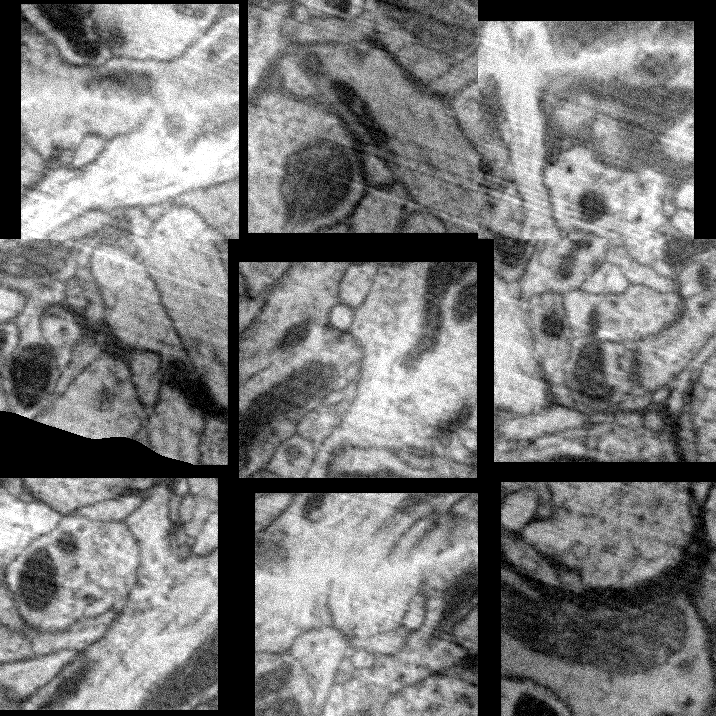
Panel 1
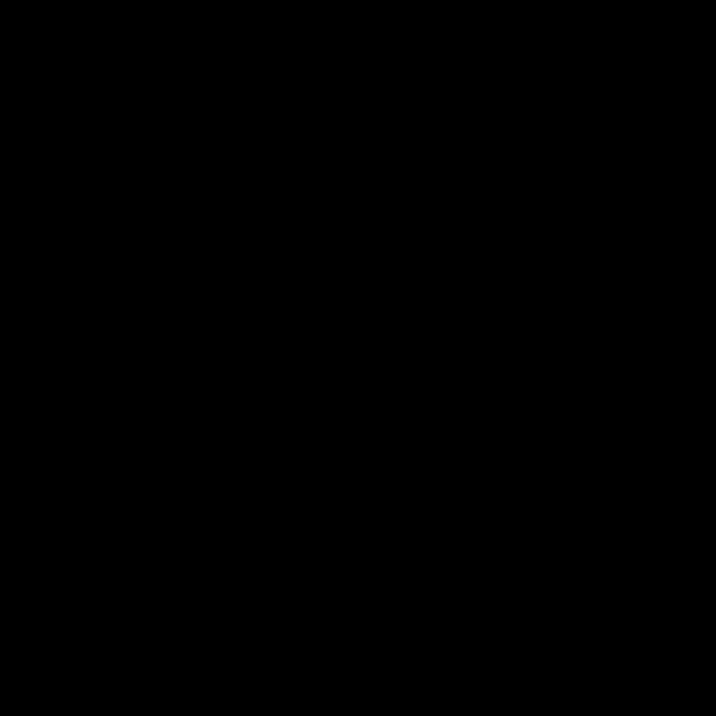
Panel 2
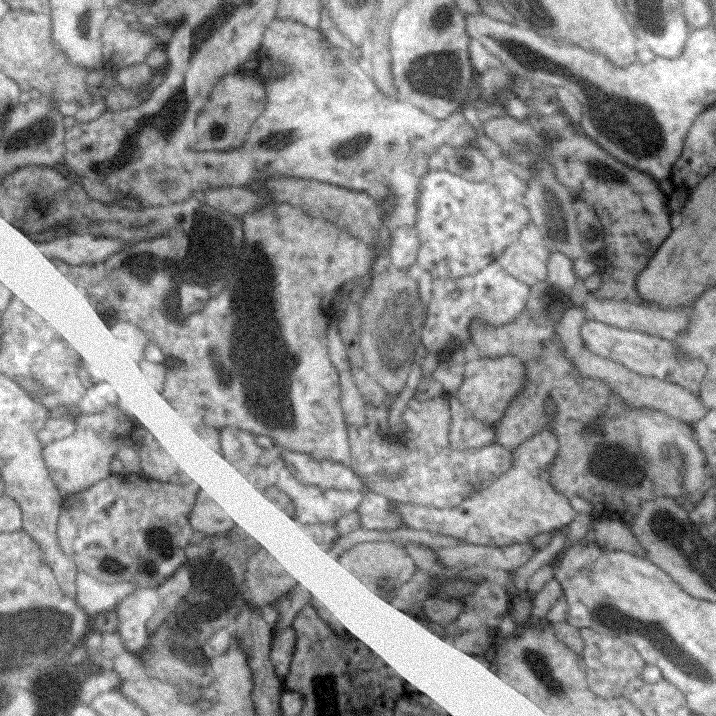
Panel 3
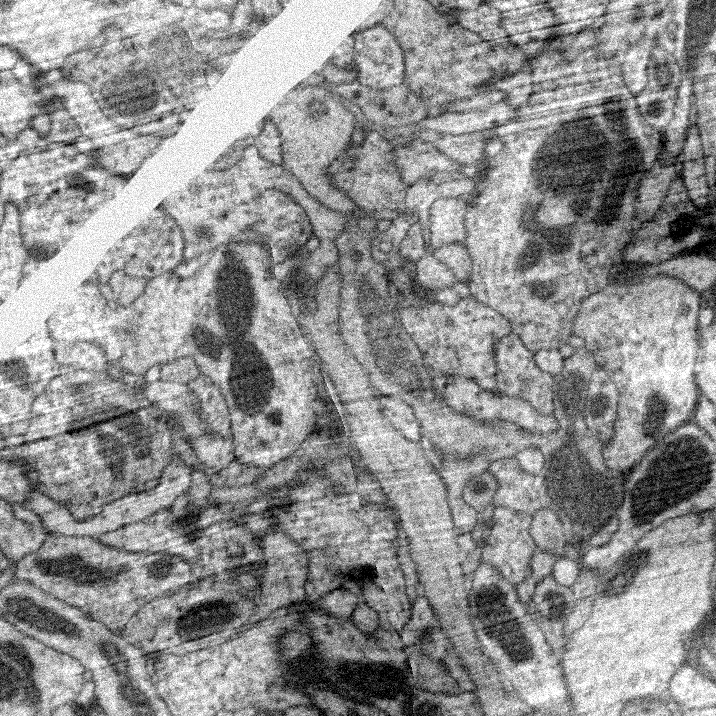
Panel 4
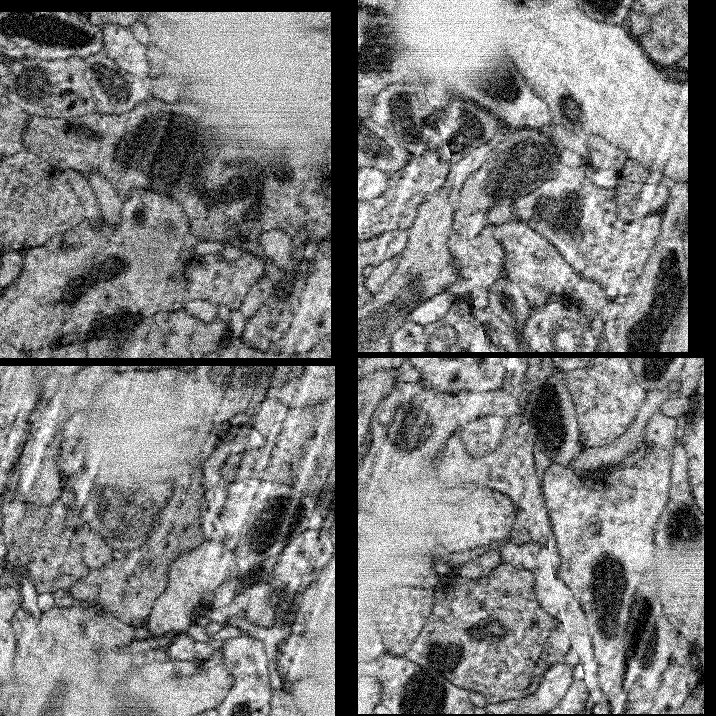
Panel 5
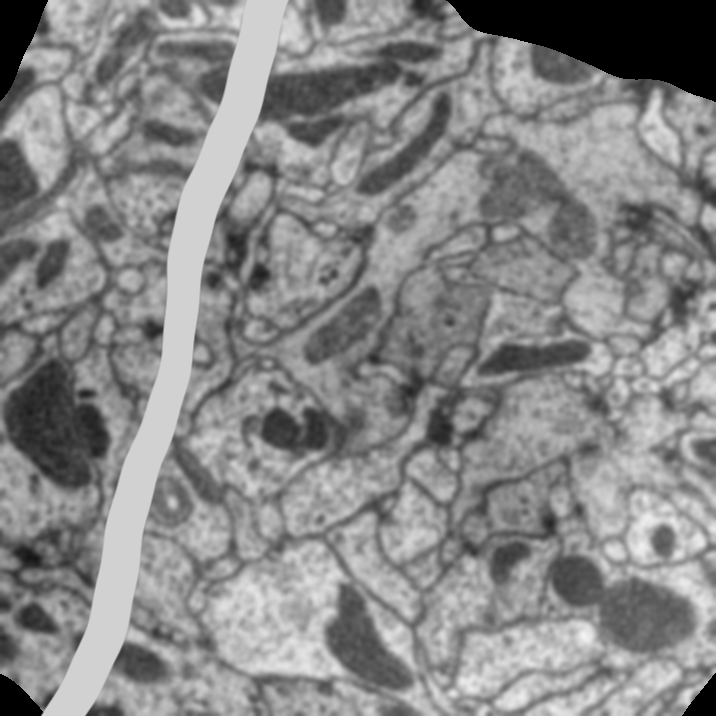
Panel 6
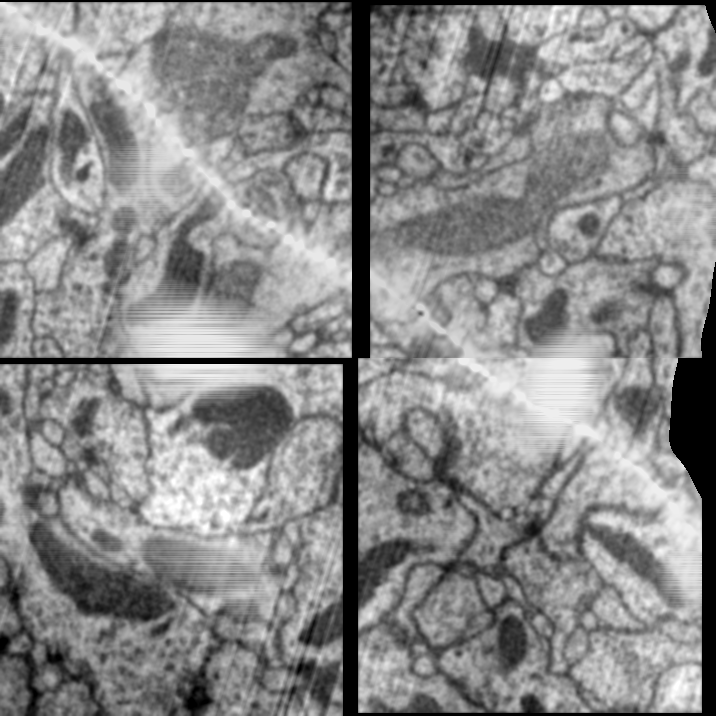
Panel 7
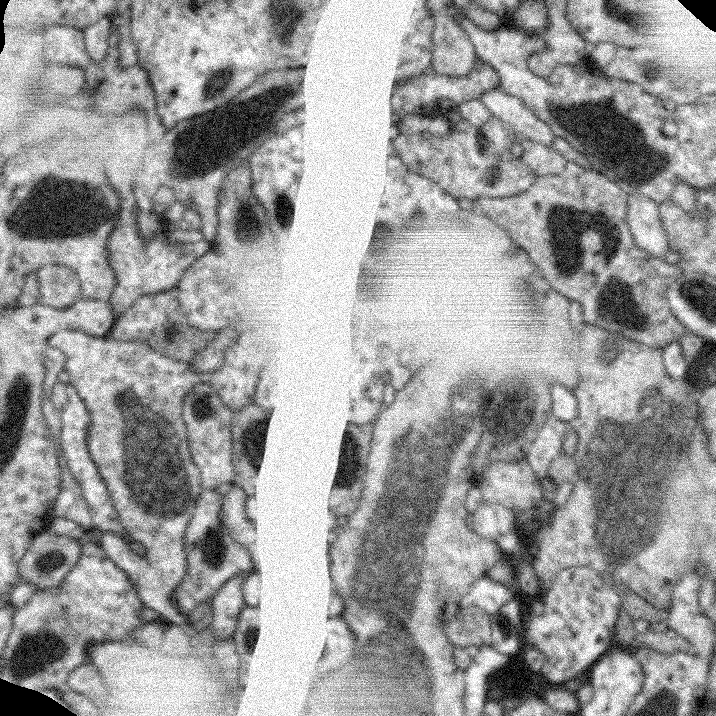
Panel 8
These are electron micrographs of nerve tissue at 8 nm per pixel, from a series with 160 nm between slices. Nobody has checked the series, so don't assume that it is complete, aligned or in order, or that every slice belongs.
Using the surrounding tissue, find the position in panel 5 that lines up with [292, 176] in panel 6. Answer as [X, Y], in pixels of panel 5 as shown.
[210, 251]

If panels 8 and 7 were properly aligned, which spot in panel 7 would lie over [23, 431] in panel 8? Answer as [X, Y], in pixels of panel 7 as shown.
[553, 518]

